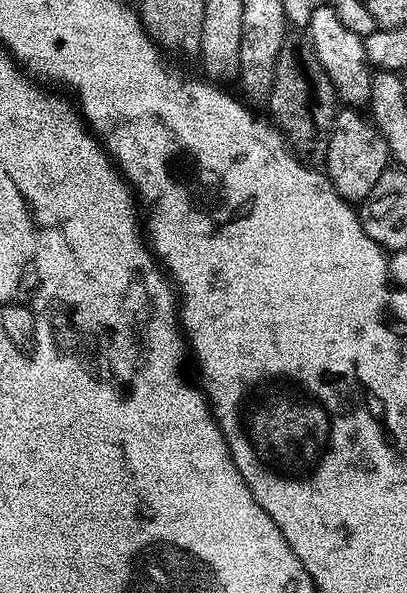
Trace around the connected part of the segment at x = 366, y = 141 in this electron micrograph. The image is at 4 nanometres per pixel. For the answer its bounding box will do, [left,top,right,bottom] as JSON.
[322,107,390,203]

